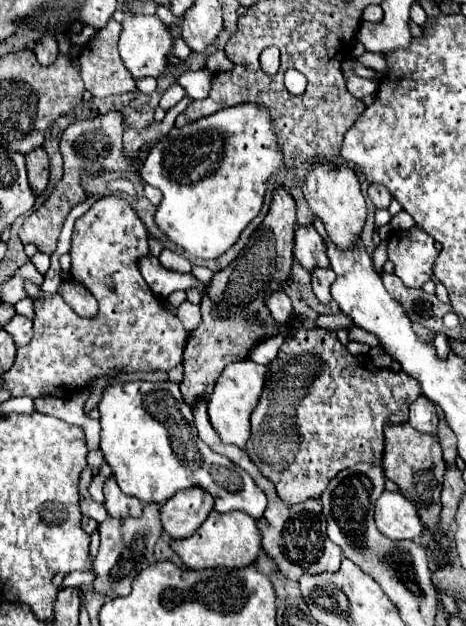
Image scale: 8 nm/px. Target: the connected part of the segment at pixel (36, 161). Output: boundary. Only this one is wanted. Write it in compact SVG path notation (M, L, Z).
M42 147L32 149L26 153L26 167L28 167L28 183L34 195L42 195L48 185L48 155Z

